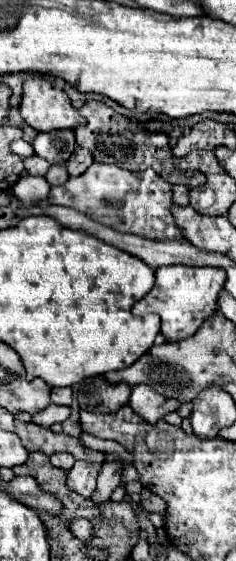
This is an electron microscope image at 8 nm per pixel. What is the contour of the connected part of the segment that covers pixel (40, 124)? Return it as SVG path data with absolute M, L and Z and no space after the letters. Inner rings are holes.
M28 78L20 102L20 114L28 126L38 132L78 128L82 116L70 104L64 90L56 88L46 78Z

